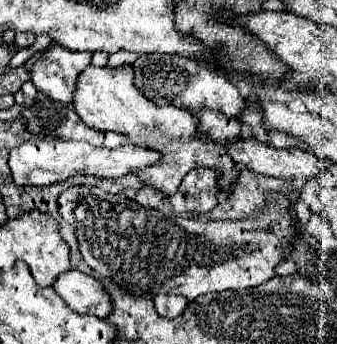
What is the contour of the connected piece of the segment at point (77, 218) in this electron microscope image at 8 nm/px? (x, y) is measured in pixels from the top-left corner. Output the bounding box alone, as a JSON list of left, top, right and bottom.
[57,185,293,301]

